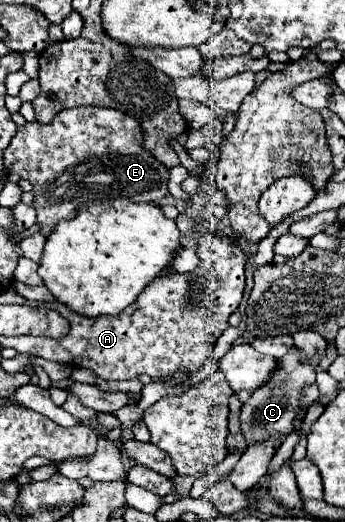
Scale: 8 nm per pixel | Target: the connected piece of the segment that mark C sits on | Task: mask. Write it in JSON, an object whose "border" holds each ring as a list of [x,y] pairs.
{"border":[[[290,349],[290,353],[282,357],[280,369],[274,371],[272,379],[264,387],[254,391],[250,401],[244,403],[242,413],[240,413],[242,433],[250,443],[274,439],[276,445],[280,445],[282,439],[286,439],[286,435],[294,431],[292,423],[294,423],[294,419],[300,411],[298,409],[298,399],[300,399],[302,387],[316,381],[316,369],[318,369],[316,363],[320,361],[320,357],[314,355],[314,357],[308,357],[308,365],[300,365],[300,361],[298,361],[300,355],[304,355],[300,349]]]}

